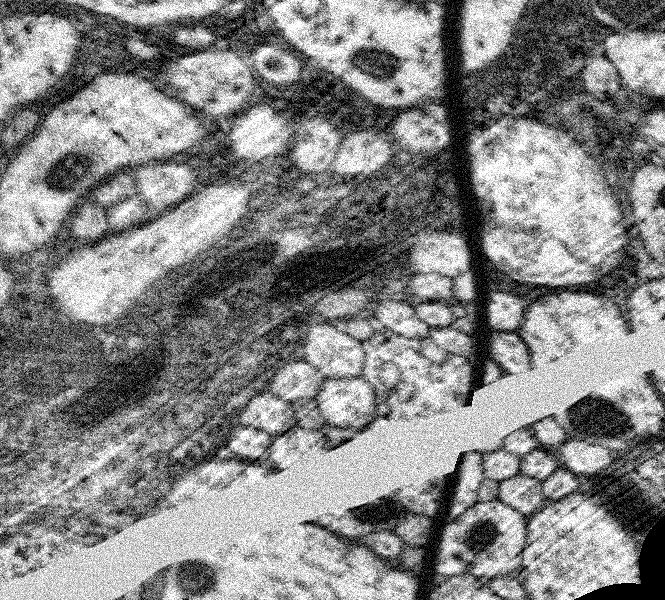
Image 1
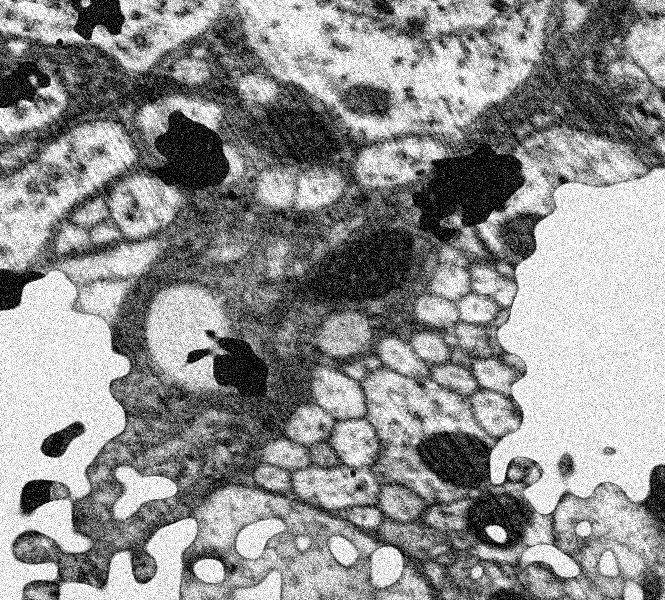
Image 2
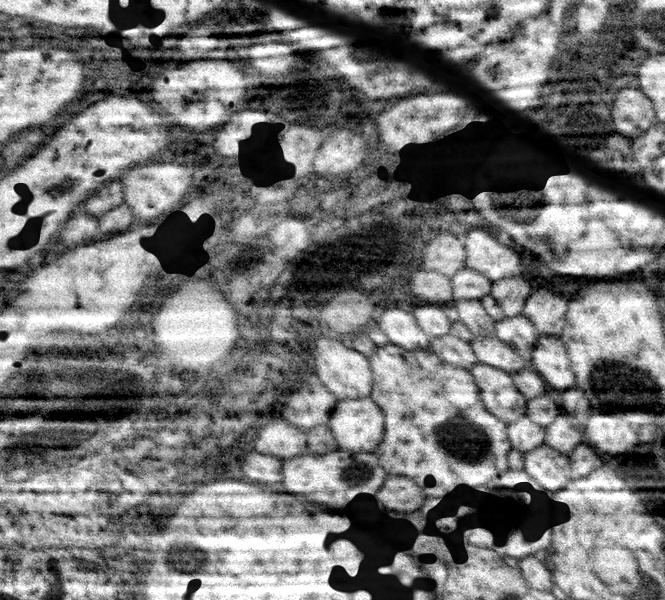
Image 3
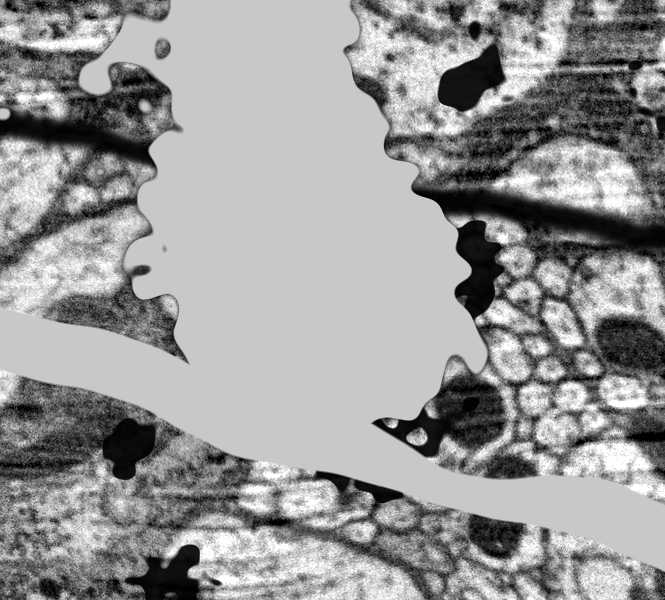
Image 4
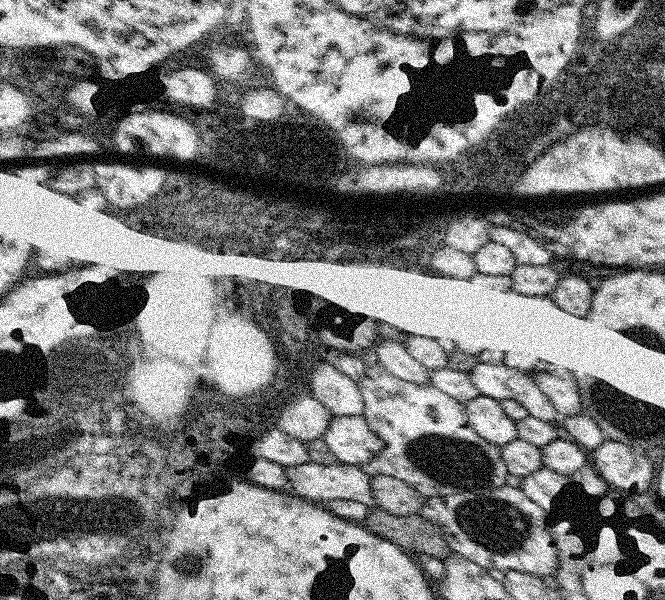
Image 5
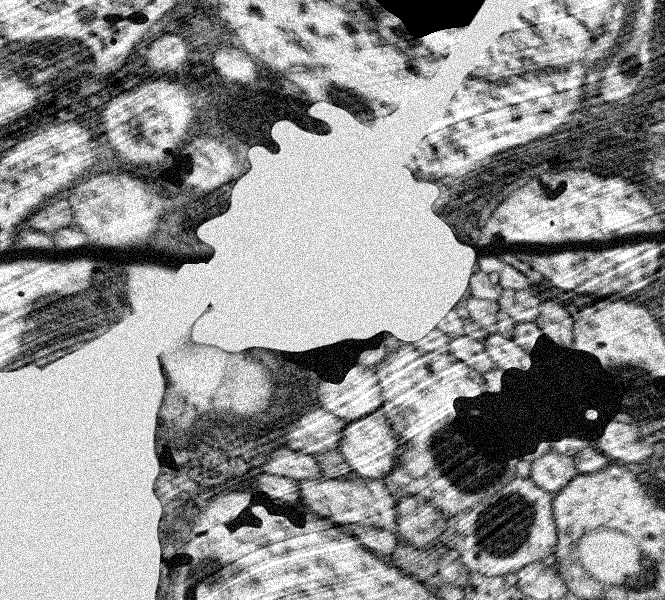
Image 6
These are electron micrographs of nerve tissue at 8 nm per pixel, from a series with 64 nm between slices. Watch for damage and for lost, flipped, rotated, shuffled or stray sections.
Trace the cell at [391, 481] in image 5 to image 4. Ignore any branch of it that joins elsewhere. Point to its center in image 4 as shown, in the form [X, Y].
[395, 512]

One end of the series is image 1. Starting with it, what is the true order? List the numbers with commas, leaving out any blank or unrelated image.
1, 3, 4, 2, 6, 5

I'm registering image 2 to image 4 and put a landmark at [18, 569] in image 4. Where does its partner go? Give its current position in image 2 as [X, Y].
[46, 553]

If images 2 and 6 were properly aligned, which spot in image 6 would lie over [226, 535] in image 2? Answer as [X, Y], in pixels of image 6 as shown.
[222, 538]

